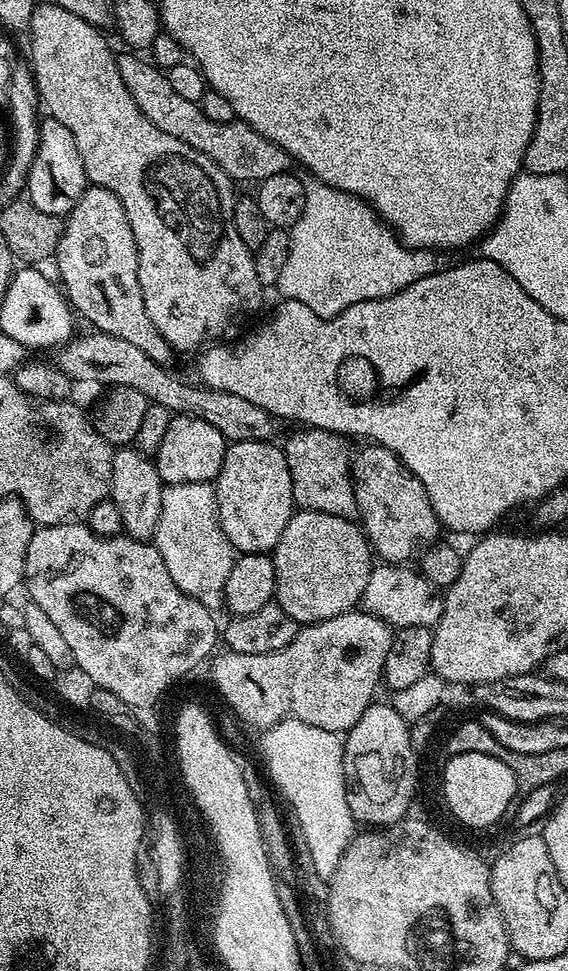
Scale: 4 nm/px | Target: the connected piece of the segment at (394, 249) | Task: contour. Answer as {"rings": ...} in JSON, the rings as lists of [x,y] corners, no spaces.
{"rings":[[[315,178],[309,179],[304,189],[306,206],[302,209],[302,218],[290,229],[289,257],[275,285],[283,299],[302,302],[302,306],[310,306],[310,310],[323,320],[330,320],[358,302],[398,294],[398,290],[406,290],[406,286],[418,282],[418,278],[426,278],[437,271],[437,253],[426,248],[402,246],[397,233],[380,219],[371,204]]]}

